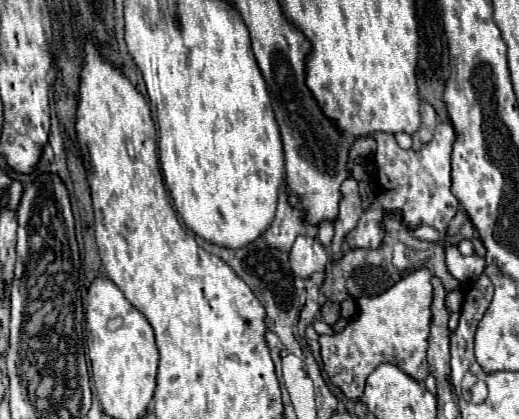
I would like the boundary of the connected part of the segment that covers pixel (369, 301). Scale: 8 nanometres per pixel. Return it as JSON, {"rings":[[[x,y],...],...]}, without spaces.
{"rings":[[[416,269],[414,273],[402,277],[386,293],[376,297],[362,297],[358,301],[356,317],[346,325],[342,333],[320,337],[324,369],[330,381],[340,387],[346,397],[360,399],[364,393],[366,377],[380,363],[398,365],[416,381],[424,381],[428,377],[426,347],[432,321],[430,305],[434,299],[432,277],[434,275],[430,269]]]}

